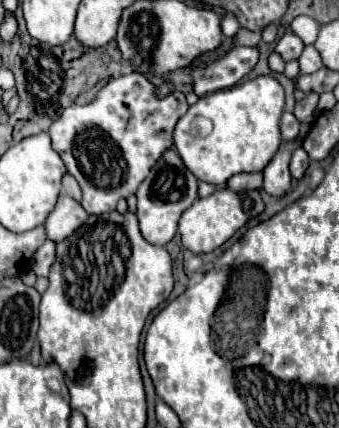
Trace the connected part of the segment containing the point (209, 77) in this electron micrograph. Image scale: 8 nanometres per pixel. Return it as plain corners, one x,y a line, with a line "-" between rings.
234,46
224,56
192,66
192,80
194,80
194,93
198,97
216,90
232,88
246,76
254,64
258,62
258,50
246,46

